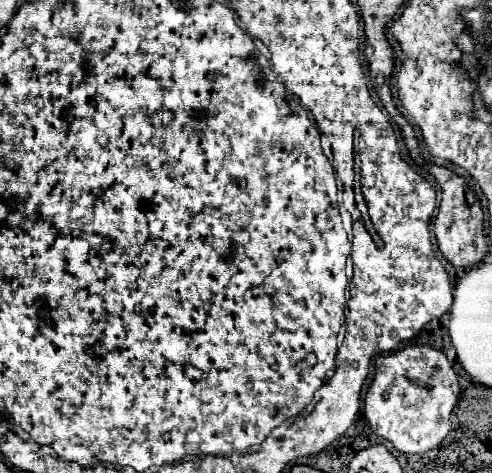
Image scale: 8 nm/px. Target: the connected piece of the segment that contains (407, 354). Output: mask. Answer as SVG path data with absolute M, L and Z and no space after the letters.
M408 344L376 360L374 380L364 398L364 416L370 428L394 444L398 452L422 454L434 450L450 432L450 416L460 398L460 384L452 362L440 350Z

